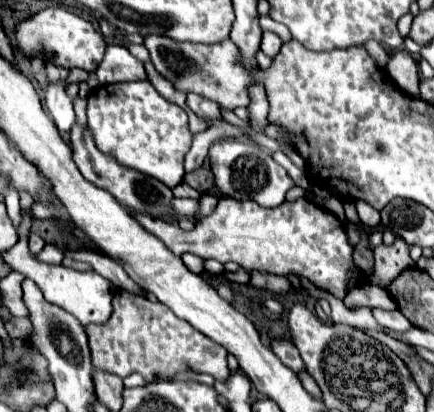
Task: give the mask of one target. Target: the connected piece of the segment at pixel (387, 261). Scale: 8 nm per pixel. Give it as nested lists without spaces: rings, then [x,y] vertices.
[[[396,238],[394,244],[380,244],[374,248],[374,276],[368,278],[368,284],[388,286],[404,268],[412,268],[414,260],[410,258],[410,246],[404,240]]]

